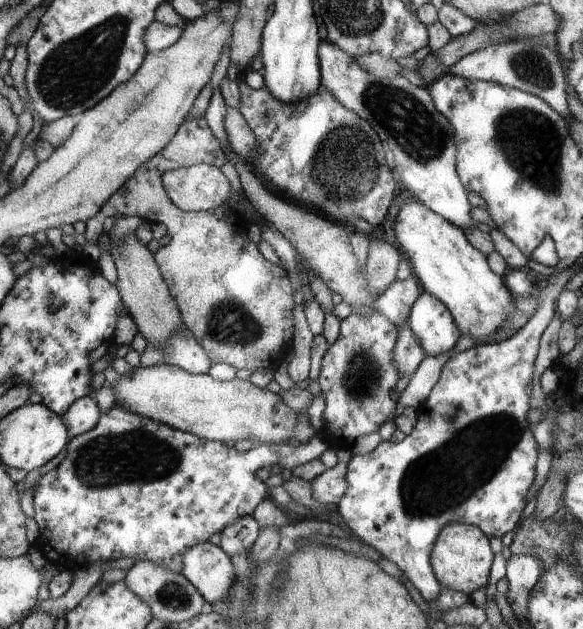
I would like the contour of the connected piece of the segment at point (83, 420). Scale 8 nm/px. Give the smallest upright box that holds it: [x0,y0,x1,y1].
[61,395,101,438]

